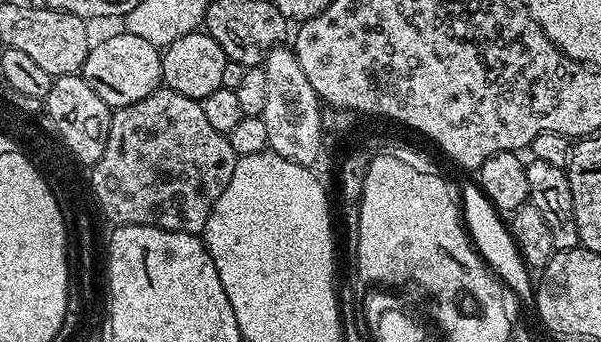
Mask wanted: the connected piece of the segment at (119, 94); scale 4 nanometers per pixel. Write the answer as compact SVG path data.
M119 31L115 37L104 38L99 45L98 42L91 44L80 75L88 87L92 87L92 91L104 99L104 103L119 109L152 95L163 84L162 53L159 46L148 43L148 39Z

